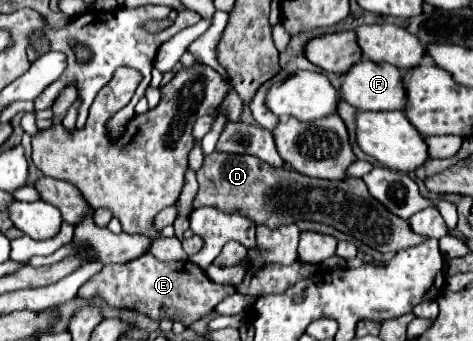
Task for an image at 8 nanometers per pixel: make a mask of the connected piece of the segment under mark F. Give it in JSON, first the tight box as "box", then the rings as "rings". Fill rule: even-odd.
{"box":[342,60,404,110],"rings":[[[368,60],[356,62],[344,76],[342,76],[342,100],[352,104],[358,110],[402,110],[404,108],[404,86],[402,86],[402,72],[392,64],[376,64]]]}

